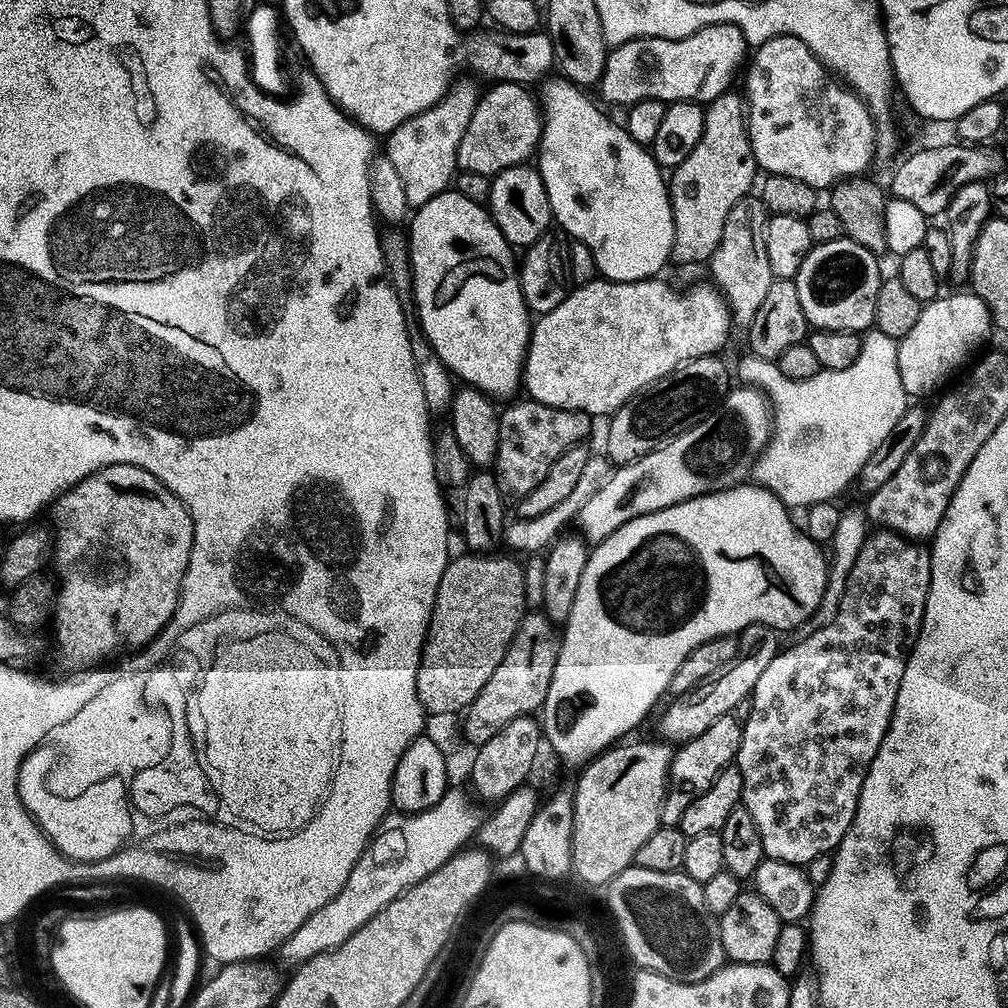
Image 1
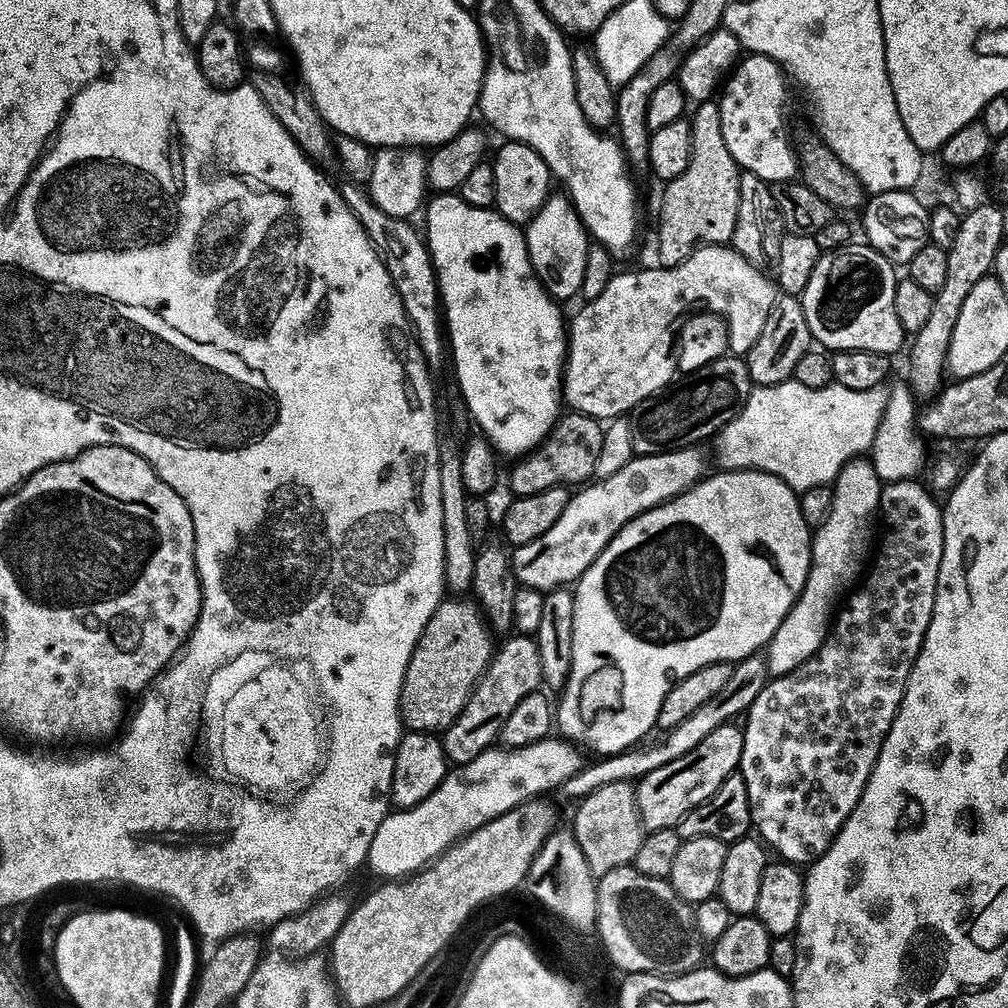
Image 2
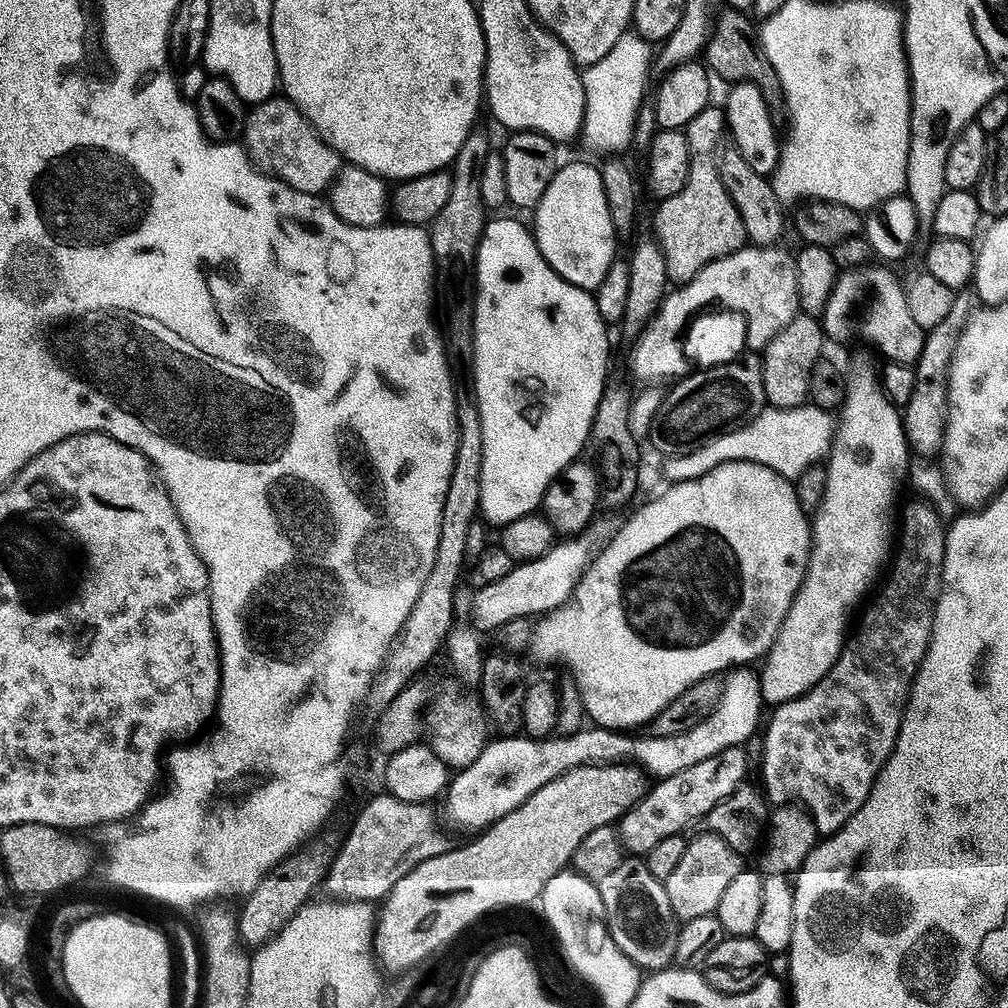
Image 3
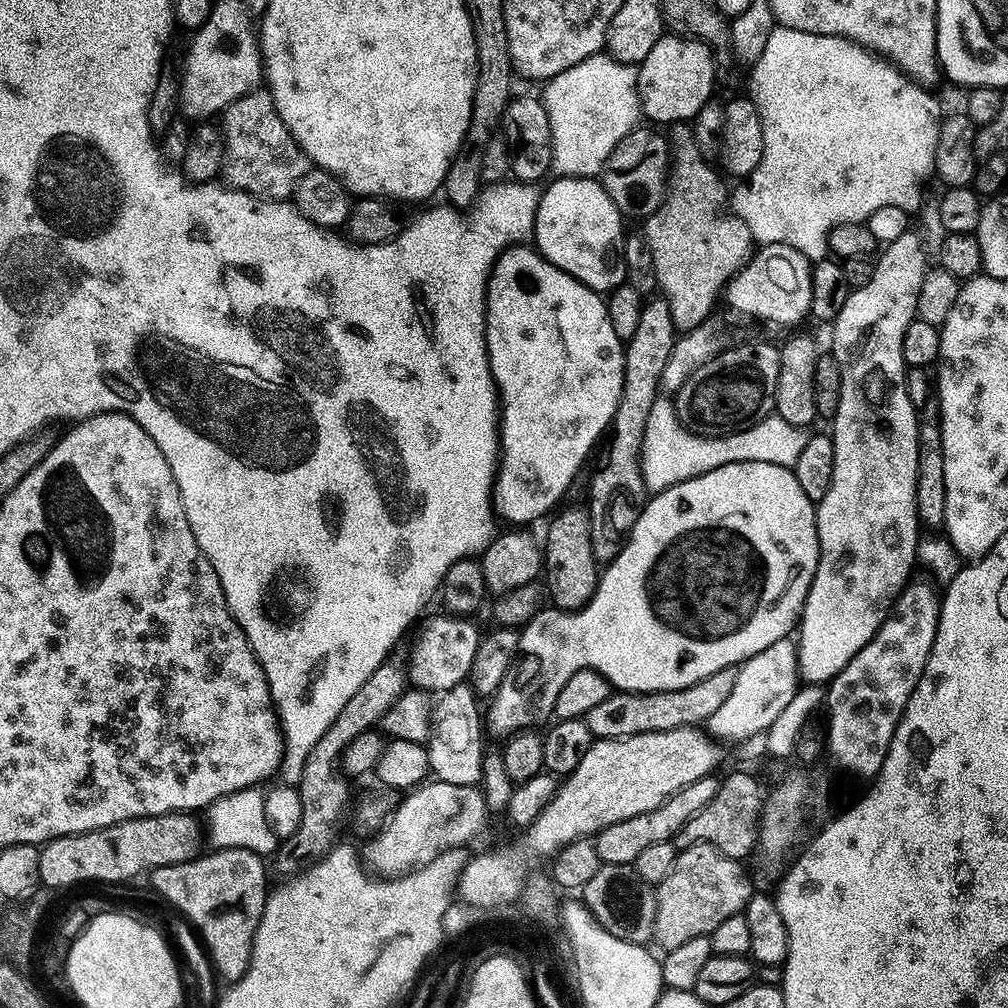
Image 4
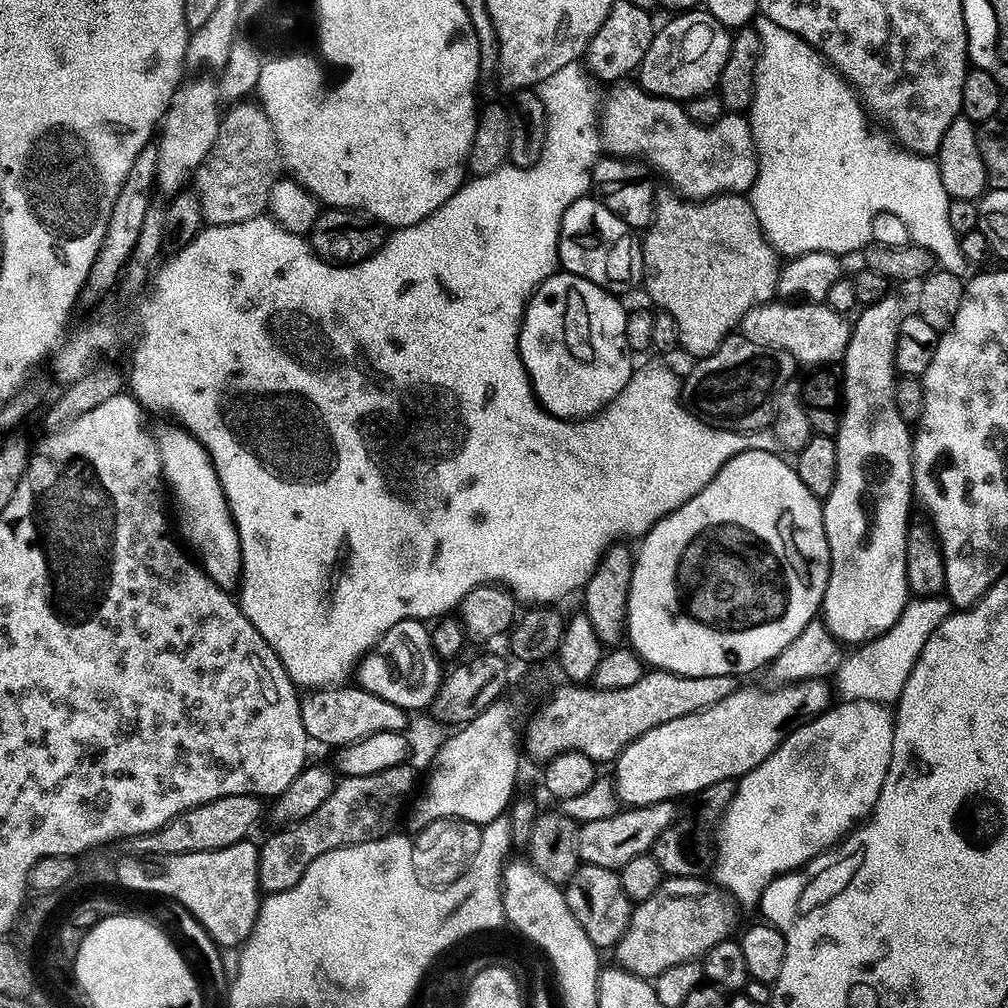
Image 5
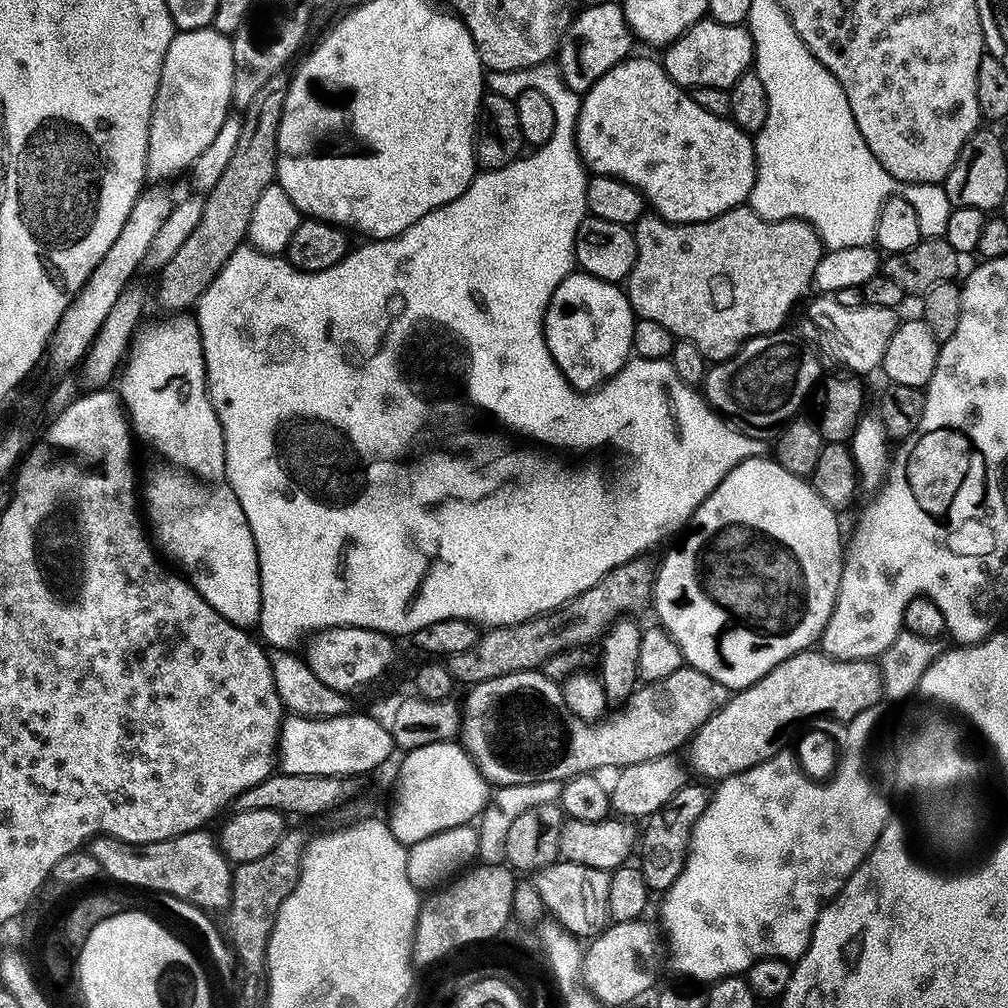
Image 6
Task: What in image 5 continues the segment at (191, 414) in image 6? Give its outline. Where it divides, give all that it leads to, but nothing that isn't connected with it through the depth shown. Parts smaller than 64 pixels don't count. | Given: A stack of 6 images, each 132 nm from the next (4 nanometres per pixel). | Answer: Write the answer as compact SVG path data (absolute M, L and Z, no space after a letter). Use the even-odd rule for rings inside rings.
M171 426L159 433L160 461L167 491L176 499L174 520L180 523L179 535L205 574L225 590L237 587L240 579L240 539L228 509L228 499L204 445L186 428Z

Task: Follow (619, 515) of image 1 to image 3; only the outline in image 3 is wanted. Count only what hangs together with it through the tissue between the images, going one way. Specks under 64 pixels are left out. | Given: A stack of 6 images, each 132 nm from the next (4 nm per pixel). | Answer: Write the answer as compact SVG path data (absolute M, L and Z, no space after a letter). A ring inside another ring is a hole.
M581 534L575 538L561 539L553 544L549 552L542 554L542 558L517 563L506 578L498 578L498 582L489 584L481 583L480 589L472 592L476 627L499 630L514 618L539 618L567 602L572 596L572 589L594 559L594 548L592 552L592 544L586 537Z

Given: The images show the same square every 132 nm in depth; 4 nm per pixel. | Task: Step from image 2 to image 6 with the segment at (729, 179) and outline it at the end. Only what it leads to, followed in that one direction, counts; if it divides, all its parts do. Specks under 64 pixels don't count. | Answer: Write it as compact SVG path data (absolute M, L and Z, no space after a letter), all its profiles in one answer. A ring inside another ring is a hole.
M750 206L731 208L730 211L723 212L721 216L715 216L713 220L704 220L698 224L669 224L660 216L645 214L634 225L634 235L636 238L636 257L626 281L626 295L633 313L639 319L653 319L654 322L664 326L676 338L694 342L694 346L698 346L698 350L702 350L705 360L709 362L729 360L747 340L752 340L756 336L765 336L768 332L781 331L787 325L784 323L787 322L792 307L800 299L803 301L809 295L807 292L808 288L813 287L814 270L826 251L823 242L820 240L820 235L804 220L767 220L758 215Z

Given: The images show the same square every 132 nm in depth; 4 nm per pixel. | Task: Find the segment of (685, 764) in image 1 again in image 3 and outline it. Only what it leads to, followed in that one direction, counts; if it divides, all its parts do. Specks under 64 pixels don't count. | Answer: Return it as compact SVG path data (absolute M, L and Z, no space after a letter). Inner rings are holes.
M740 746L727 748L714 754L714 758L694 762L694 766L688 767L687 770L678 770L678 774L659 777L653 783L656 784L653 788L651 785L640 800L631 804L621 814L618 821L618 839L621 849L636 858L647 857L648 852L654 850L658 842L662 842L662 838L681 835L685 831L683 828L688 828L691 824L695 825L706 814L710 814L710 810L714 810L714 806L722 802L722 798L730 798L730 794L734 794L734 790L745 783L747 776L744 775L748 772L748 756L744 751L745 749Z

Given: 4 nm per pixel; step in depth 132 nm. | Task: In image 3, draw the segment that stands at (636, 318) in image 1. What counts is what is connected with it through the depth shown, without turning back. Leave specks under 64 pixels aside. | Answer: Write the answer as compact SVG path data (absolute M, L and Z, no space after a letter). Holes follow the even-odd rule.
M745 246L710 262L698 270L694 278L673 287L661 300L660 309L652 316L652 321L631 341L628 368L634 379L641 380L641 385L652 386L660 382L656 380L671 381L685 371L680 324L688 320L688 312L696 312L696 308L708 304L708 300L724 300L724 304L732 304L732 308L744 308L746 345L752 350L762 350L770 338L774 338L774 334L800 312L793 253L783 252L780 246Z

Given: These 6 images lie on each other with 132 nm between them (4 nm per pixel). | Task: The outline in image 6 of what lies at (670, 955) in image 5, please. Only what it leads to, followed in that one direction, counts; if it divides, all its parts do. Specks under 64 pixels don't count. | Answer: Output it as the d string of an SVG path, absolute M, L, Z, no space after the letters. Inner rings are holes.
M641 918L630 922L609 923L583 953L583 983L601 1005L622 1006L651 988L660 960L662 964L662 936L646 921L647 919Z

